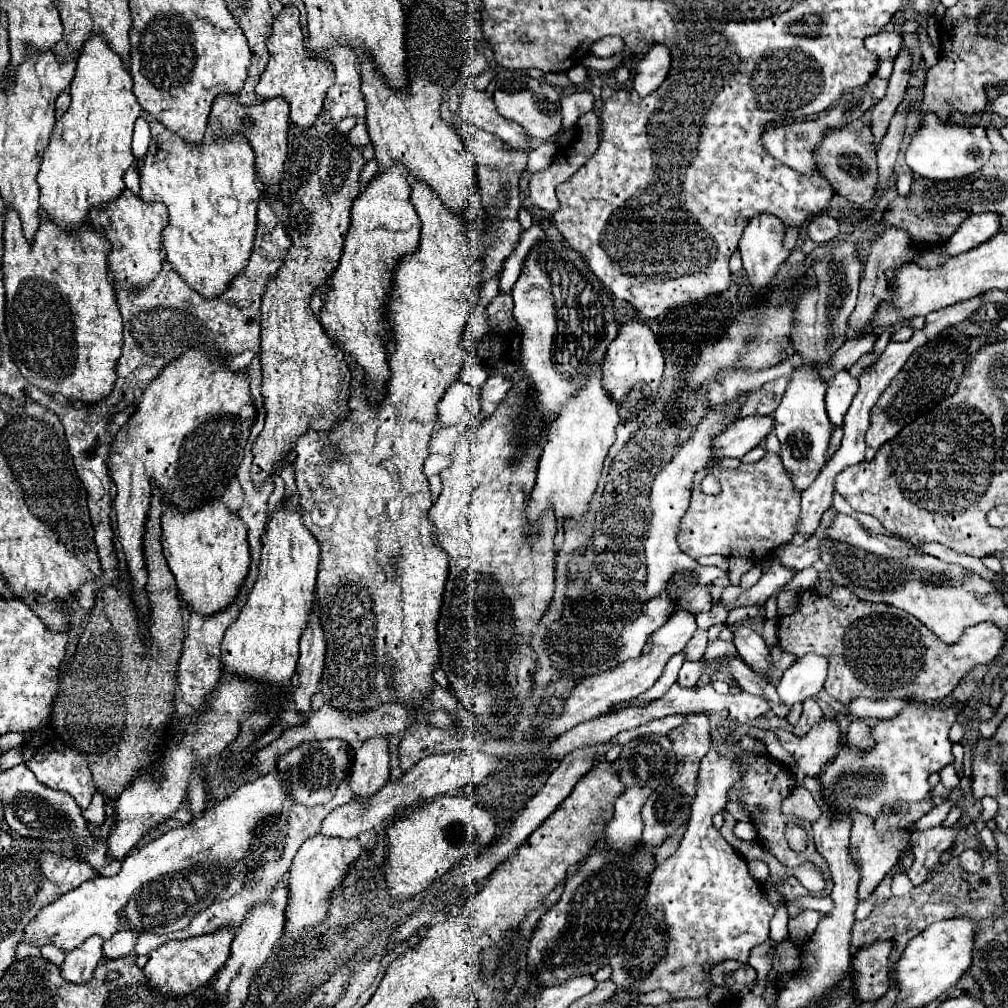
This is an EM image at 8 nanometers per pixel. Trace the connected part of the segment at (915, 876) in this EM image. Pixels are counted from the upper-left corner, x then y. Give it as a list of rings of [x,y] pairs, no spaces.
[[[962,814],[962,818],[952,826],[952,828],[930,828],[924,832],[914,832],[910,842],[912,842],[912,852],[916,856],[912,868],[908,870],[908,876],[912,880],[914,886],[920,886],[926,878],[926,874],[932,872],[932,868],[938,866],[940,862],[940,854],[948,848],[952,848],[956,844],[956,836],[962,828],[966,828],[968,824],[972,824],[974,820],[966,814]]]

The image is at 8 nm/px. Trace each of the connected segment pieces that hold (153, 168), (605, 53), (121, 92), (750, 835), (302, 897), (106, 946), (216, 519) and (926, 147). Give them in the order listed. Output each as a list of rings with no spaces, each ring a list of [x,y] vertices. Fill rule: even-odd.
[[[156,120],[150,122],[150,132],[152,144],[144,156],[144,164],[138,168],[142,184],[140,198],[144,202],[162,202],[168,208],[170,224],[162,234],[162,244],[166,250],[166,260],[172,264],[172,268],[200,296],[218,298],[246,268],[252,252],[256,234],[256,208],[260,200],[260,190],[256,186],[254,152],[248,142],[242,142],[242,138],[230,138],[230,142],[216,138],[210,146],[190,146]]]
[[[606,36],[592,44],[592,54],[600,58],[608,58],[608,56],[622,52],[622,48],[624,48],[624,42],[618,36]]]
[[[92,36],[78,58],[76,76],[72,80],[72,104],[66,116],[62,116],[54,130],[50,144],[42,156],[42,166],[38,172],[38,186],[40,186],[40,210],[46,218],[56,222],[62,230],[78,232],[86,222],[90,208],[104,208],[112,200],[116,200],[124,192],[124,172],[132,166],[134,156],[130,150],[134,122],[140,116],[140,104],[132,92],[132,78],[128,68],[122,60],[104,44],[102,36]]]
[[[738,822],[734,828],[734,836],[740,840],[754,840],[756,832],[754,832],[754,826],[750,822]]]
[[[314,836],[306,840],[296,858],[292,860],[290,872],[288,872],[288,906],[286,906],[286,928],[280,938],[280,948],[294,948],[304,932],[312,930],[314,926],[320,926],[328,918],[328,908],[332,894],[338,886],[342,886],[342,878],[354,858],[362,854],[362,846],[358,840],[342,840],[342,838],[326,838],[326,836]]]
[[[118,932],[114,934],[114,938],[106,940],[102,944],[102,954],[106,960],[118,960],[122,956],[128,956],[134,950],[136,944],[136,934],[134,932]]]
[[[222,500],[194,510],[194,514],[178,514],[166,506],[162,514],[162,552],[180,590],[180,600],[200,616],[214,616],[230,606],[240,594],[240,586],[248,576],[250,548],[246,542],[246,524],[232,514]]]
[[[926,114],[910,140],[910,146],[906,148],[906,164],[910,170],[922,178],[930,180],[950,180],[950,178],[962,178],[966,174],[972,174],[980,170],[992,154],[992,146],[988,142],[986,130],[982,126],[976,126],[972,122],[952,122],[952,120],[940,120],[936,114]]]

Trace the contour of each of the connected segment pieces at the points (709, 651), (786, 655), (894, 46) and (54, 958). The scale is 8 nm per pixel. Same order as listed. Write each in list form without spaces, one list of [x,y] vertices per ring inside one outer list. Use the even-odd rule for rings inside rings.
[[[716,638],[716,640],[710,640],[710,642],[708,642],[708,648],[706,648],[704,658],[706,658],[706,660],[712,660],[712,658],[722,658],[722,656],[726,656],[726,654],[728,654],[728,656],[736,656],[734,644]]]
[[[776,642],[774,646],[772,646],[772,658],[774,658],[774,670],[772,670],[772,682],[776,682],[780,676],[782,676],[782,672],[796,660],[794,658],[794,654],[790,654],[790,652],[784,652],[782,650],[782,646]]]
[[[884,30],[884,32],[878,32],[876,36],[866,38],[864,44],[880,60],[894,60],[898,56],[898,50],[900,50],[900,44],[902,44],[902,34]]]
[[[44,946],[44,948],[42,948],[42,958],[44,958],[46,962],[50,962],[50,964],[56,964],[56,966],[58,966],[64,956],[66,956],[66,954],[62,954],[62,950],[54,950],[54,946]]]

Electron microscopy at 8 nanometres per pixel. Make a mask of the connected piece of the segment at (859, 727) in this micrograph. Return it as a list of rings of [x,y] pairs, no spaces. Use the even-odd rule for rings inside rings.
[[[854,720],[848,728],[848,734],[846,734],[846,742],[854,748],[862,748],[862,750],[872,750],[874,748],[874,738],[872,738],[872,726],[868,726],[868,722],[864,720]]]

